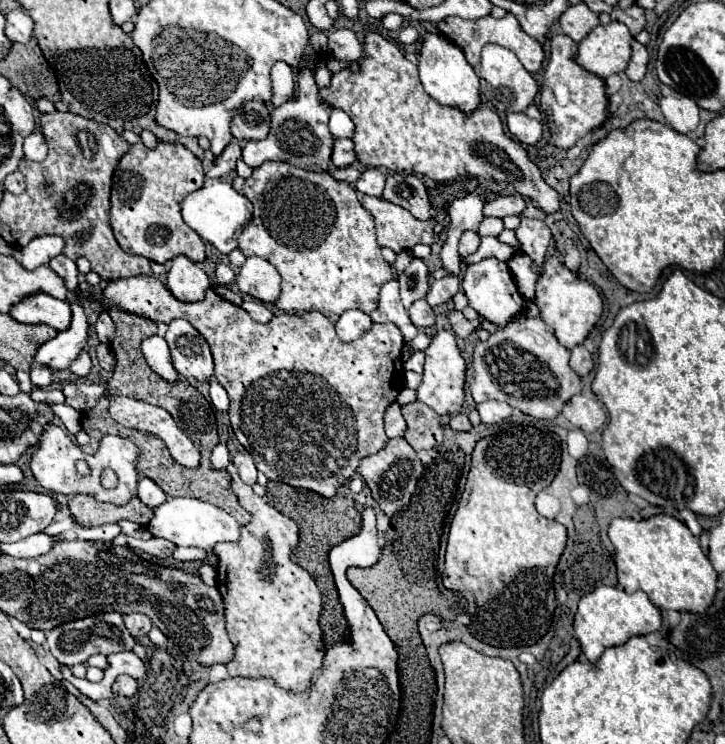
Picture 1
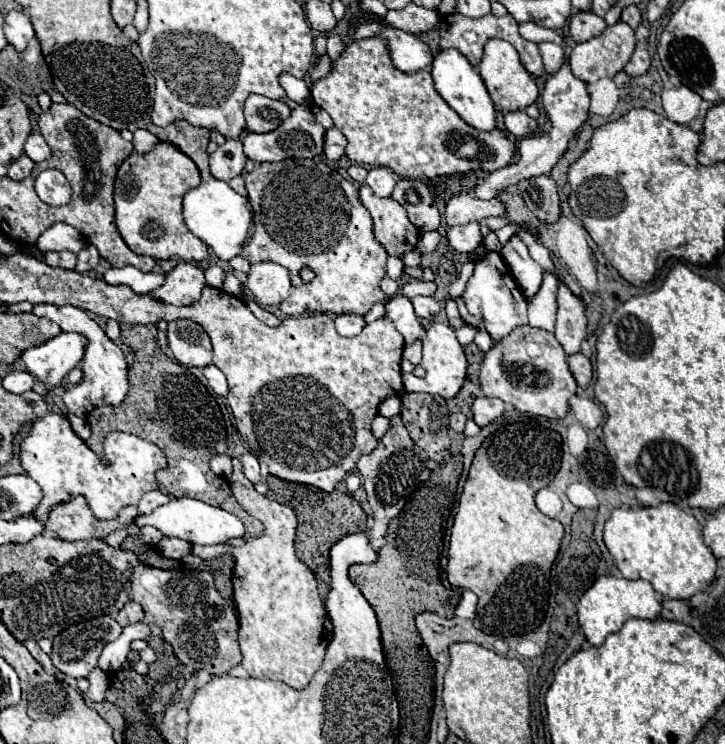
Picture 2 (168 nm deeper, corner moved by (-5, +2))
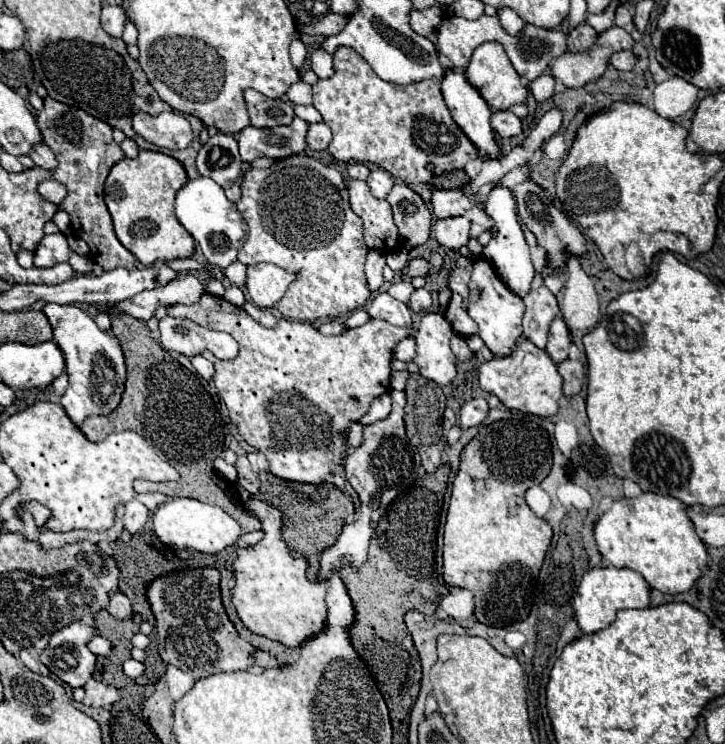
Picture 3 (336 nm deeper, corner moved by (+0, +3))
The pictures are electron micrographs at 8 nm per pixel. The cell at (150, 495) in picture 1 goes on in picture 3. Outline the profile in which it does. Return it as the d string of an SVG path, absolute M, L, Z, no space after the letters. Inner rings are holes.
M131 500L129 504L125 504L125 518L123 518L125 530L135 534L145 526L147 520L149 520L149 508L145 504L141 504L139 500Z

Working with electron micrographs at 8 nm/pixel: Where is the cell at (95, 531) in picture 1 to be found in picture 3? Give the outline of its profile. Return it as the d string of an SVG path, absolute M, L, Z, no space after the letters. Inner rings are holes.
M173 498L161 504L153 512L153 532L173 550L199 550L207 554L221 552L223 548L235 544L241 536L239 524L225 510L191 498Z

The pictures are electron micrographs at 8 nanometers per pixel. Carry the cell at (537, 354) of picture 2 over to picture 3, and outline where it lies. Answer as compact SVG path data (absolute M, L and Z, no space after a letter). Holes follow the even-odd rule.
M523 338L517 342L509 356L487 360L479 366L479 386L497 396L507 408L515 408L525 414L537 414L543 418L559 412L559 398L563 396L563 378L557 372L557 364L549 354L537 348L531 340Z

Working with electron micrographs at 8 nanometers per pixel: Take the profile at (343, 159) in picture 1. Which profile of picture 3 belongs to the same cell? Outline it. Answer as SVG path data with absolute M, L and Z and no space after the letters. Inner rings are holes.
M319 122L319 124L309 124L309 132L307 132L307 146L311 150L327 150L329 148L329 142L331 142L331 130L325 122Z

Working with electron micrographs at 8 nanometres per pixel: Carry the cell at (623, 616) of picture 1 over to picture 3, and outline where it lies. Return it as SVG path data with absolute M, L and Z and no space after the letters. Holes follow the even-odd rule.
M593 568L583 576L583 580L577 588L577 594L573 600L575 620L585 634L595 634L595 632L607 628L615 620L617 610L649 608L649 604L651 604L649 592L651 592L649 584L635 570L629 570L629 568Z

